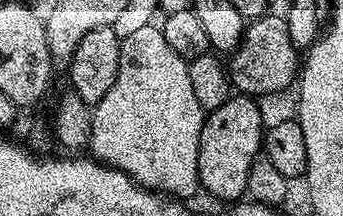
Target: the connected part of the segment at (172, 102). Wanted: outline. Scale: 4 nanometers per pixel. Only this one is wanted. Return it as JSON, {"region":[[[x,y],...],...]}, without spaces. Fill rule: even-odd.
{"region":[[[152,24],[136,28],[120,42],[118,78],[114,86],[92,108],[92,142],[90,152],[102,164],[109,164],[127,174],[135,184],[149,192],[159,192],[173,198],[188,198],[201,191],[198,178],[198,142],[206,113],[198,106],[190,86],[188,61],[183,60],[166,42],[163,31]]]}

